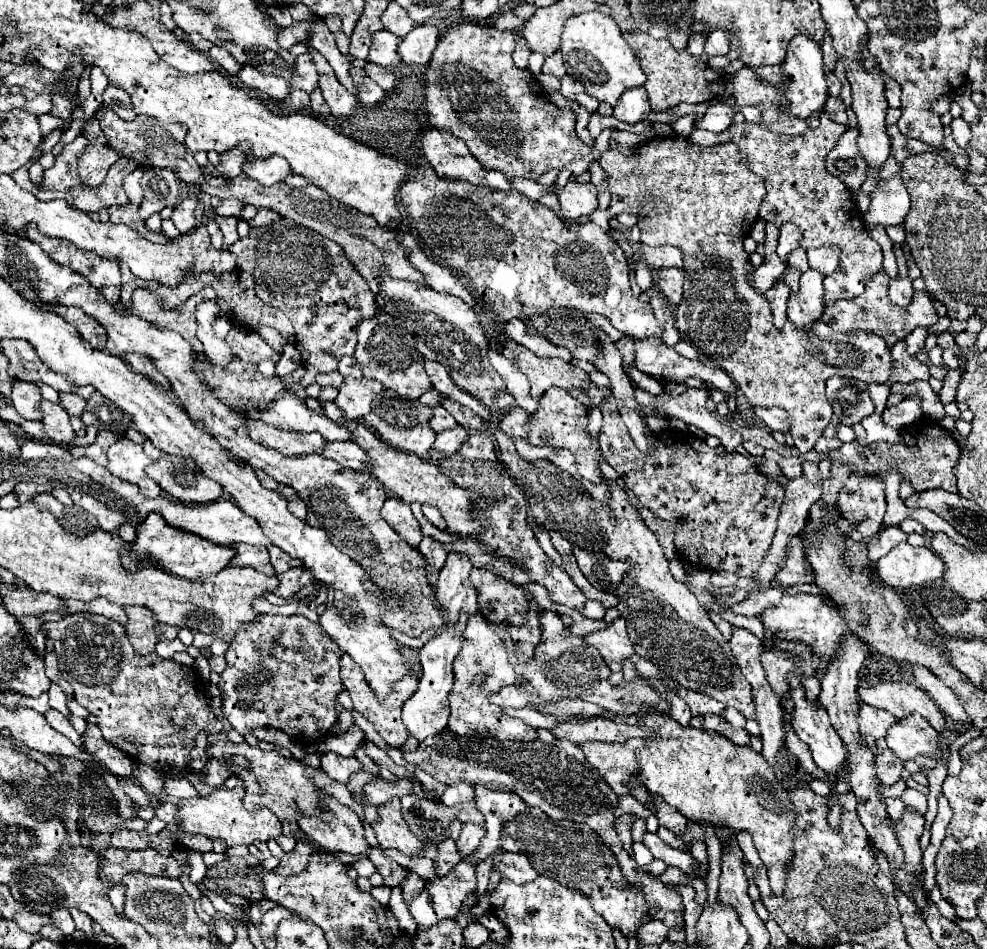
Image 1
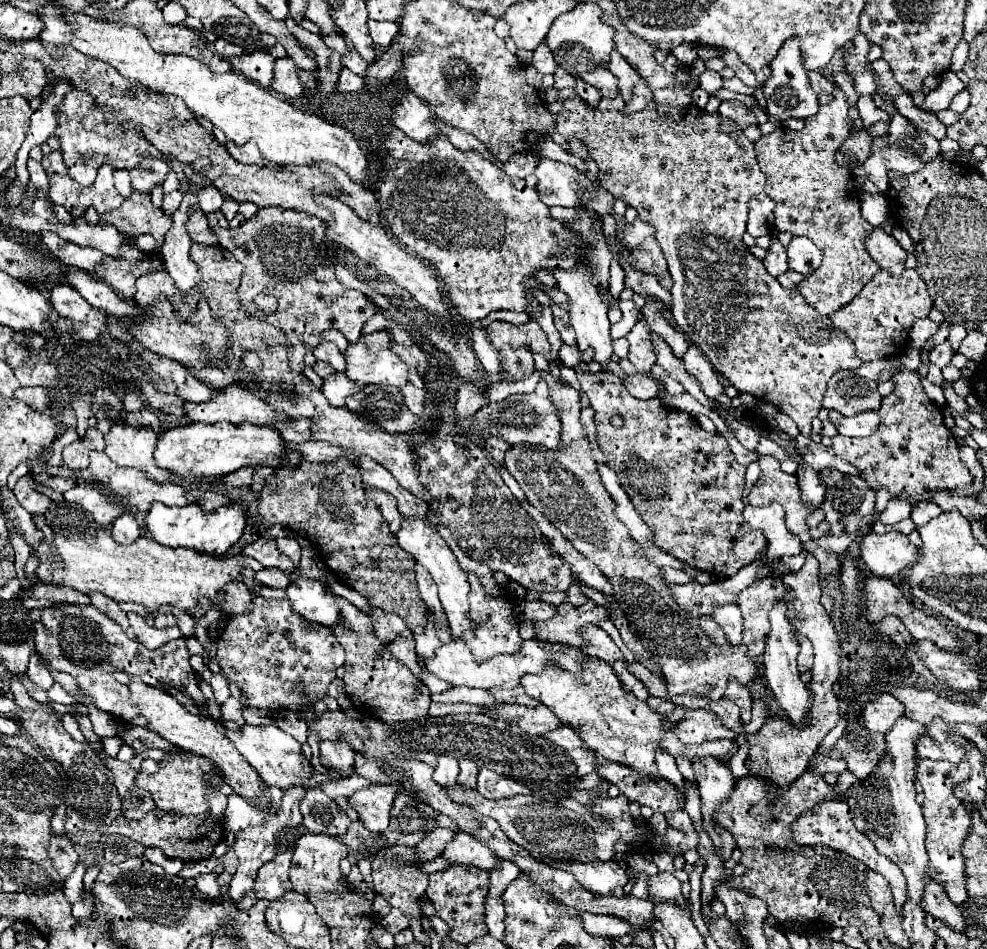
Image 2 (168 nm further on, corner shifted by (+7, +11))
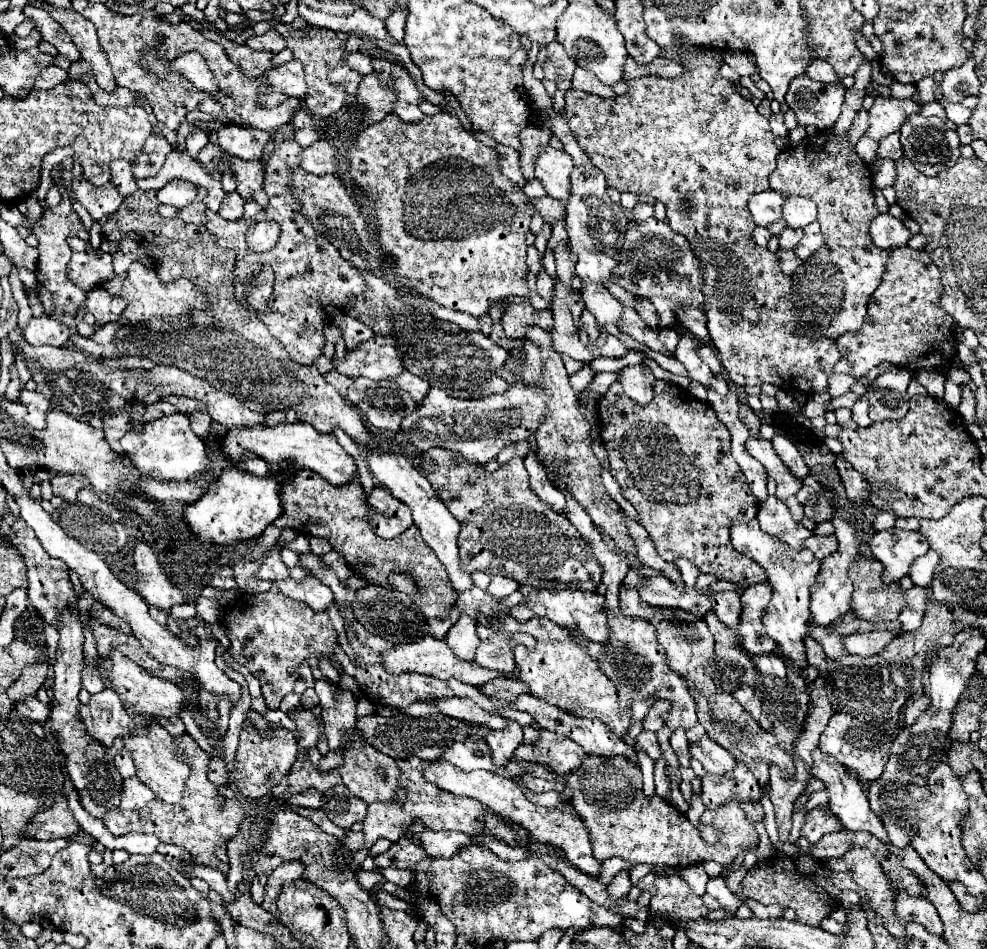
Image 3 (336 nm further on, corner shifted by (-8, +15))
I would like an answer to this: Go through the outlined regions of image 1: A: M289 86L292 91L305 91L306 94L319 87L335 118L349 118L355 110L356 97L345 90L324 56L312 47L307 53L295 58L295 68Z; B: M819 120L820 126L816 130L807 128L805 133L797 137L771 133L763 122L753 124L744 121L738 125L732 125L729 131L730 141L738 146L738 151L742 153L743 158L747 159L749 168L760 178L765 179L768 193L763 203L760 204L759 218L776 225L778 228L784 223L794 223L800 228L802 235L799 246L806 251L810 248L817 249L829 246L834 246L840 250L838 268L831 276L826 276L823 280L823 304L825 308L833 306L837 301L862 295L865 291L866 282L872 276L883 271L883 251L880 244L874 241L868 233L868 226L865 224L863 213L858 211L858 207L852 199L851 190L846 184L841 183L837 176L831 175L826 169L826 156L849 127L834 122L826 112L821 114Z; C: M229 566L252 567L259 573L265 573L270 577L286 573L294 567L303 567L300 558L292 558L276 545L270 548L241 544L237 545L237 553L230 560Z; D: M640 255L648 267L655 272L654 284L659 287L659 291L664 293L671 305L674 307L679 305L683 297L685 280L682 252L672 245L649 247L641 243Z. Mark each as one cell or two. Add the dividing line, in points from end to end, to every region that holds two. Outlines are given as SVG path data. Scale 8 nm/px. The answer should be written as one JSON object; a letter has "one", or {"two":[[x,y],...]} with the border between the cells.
{"A":{"two":[[307,53],[310,55],[317,72],[318,86]]},"B":"one","C":{"two":[[268,548],[270,564],[277,574]]},"D":{"two":[[682,268],[663,266],[659,267],[655,272]]}}

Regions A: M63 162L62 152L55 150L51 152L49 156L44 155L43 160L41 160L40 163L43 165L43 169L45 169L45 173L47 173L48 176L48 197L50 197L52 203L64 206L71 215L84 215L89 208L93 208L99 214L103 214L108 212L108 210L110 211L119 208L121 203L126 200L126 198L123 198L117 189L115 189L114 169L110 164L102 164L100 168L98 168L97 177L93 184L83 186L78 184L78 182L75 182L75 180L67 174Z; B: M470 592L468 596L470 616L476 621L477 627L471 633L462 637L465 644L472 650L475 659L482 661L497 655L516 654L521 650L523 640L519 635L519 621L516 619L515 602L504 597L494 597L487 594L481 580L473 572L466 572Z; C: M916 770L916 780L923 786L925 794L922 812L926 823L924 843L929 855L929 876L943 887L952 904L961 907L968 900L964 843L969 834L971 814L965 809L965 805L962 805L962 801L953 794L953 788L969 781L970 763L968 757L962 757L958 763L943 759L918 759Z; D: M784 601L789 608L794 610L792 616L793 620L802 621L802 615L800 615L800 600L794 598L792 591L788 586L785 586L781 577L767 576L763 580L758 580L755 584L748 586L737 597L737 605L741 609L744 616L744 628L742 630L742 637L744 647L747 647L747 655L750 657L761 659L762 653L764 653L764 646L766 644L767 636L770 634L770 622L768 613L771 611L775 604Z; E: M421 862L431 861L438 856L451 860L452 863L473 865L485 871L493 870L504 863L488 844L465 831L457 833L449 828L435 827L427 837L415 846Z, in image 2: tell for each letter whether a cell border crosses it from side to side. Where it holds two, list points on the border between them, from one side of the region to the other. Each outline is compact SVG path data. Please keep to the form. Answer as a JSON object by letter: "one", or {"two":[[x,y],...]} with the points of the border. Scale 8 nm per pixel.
{"A":"one","B":"one","C":"one","D":"one","E":{"two":[[456,833],[441,852],[442,855]]}}

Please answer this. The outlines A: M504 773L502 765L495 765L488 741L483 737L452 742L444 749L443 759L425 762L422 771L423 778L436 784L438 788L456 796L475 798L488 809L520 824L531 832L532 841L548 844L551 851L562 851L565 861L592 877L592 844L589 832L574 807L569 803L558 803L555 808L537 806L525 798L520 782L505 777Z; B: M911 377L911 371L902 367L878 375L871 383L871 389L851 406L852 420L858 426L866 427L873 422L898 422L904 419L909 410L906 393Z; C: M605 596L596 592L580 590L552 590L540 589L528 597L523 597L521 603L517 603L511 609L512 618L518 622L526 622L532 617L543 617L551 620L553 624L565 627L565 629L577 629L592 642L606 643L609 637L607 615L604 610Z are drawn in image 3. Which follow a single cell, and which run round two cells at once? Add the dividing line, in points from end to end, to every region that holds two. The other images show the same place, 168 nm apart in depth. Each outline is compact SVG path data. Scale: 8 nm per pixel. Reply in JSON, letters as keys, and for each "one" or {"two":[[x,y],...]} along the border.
{"A":{"two":[[442,759],[446,759],[462,770],[481,768],[503,774]]},"B":{"two":[[864,395],[867,409],[871,422]]},"C":{"two":[[603,610],[593,613],[577,610],[572,615],[577,628]]}}

